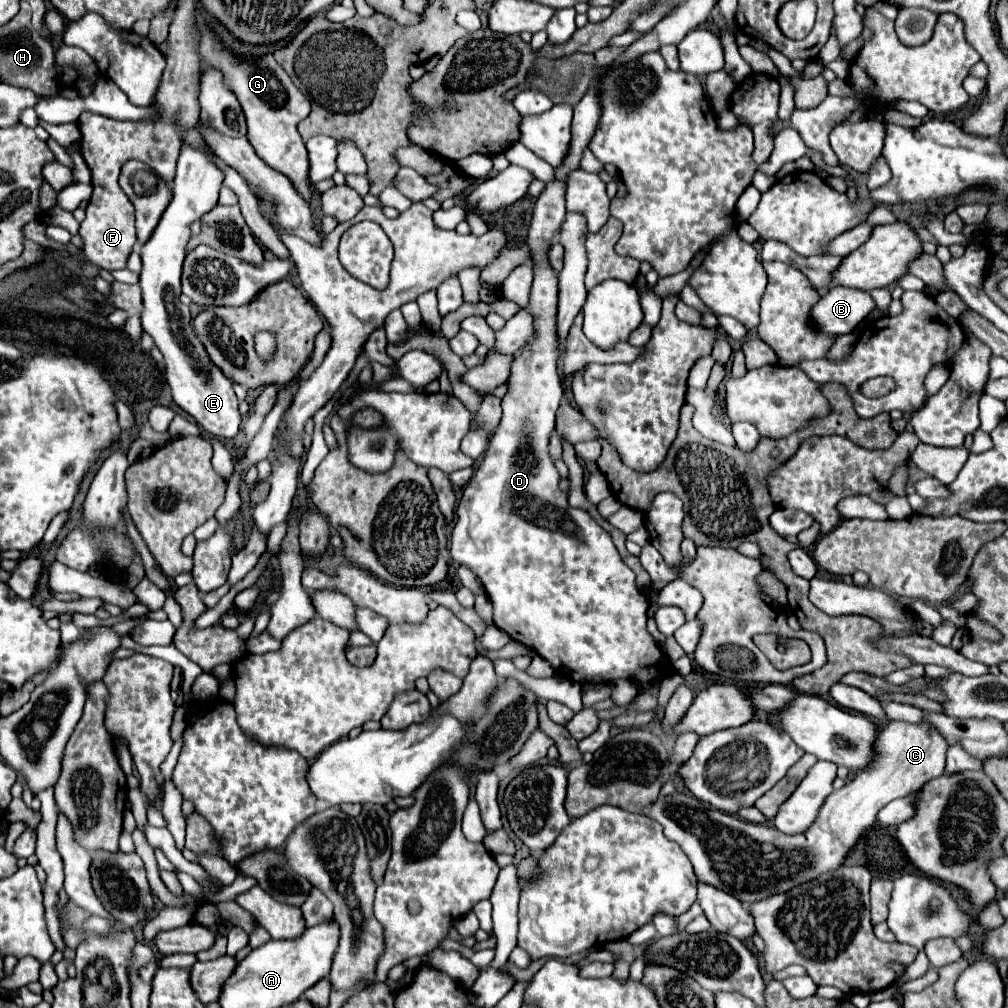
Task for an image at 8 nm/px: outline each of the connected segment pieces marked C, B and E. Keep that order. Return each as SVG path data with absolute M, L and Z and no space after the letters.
M889 722L883 726L873 746L873 760L869 766L859 770L841 790L831 792L811 828L797 836L785 836L777 832L775 826L751 824L737 816L709 810L689 794L659 796L645 808L645 816L659 822L665 836L683 848L701 884L709 884L733 894L743 904L751 904L753 900L813 880L821 872L839 868L845 860L845 852L875 824L877 812L887 802L919 792L929 780L945 772L947 748L941 734L927 724Z
M835 286L811 308L809 318L815 330L829 336L839 336L853 332L873 308L875 302L869 292Z
M179 154L173 180L173 200L163 212L151 238L141 246L143 270L139 274L139 286L143 290L141 324L143 330L153 336L157 348L165 358L165 378L171 386L175 404L191 414L207 434L215 438L233 438L241 428L239 402L233 392L233 384L209 360L203 344L193 332L189 306L181 304L179 300L181 264L185 258L185 246L191 238L189 226L217 206L221 182L223 174L215 166L211 166L203 154Z

